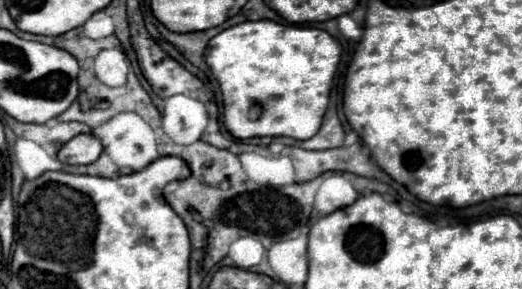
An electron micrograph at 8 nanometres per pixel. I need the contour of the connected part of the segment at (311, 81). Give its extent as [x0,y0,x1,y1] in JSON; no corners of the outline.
[205,20,341,140]

